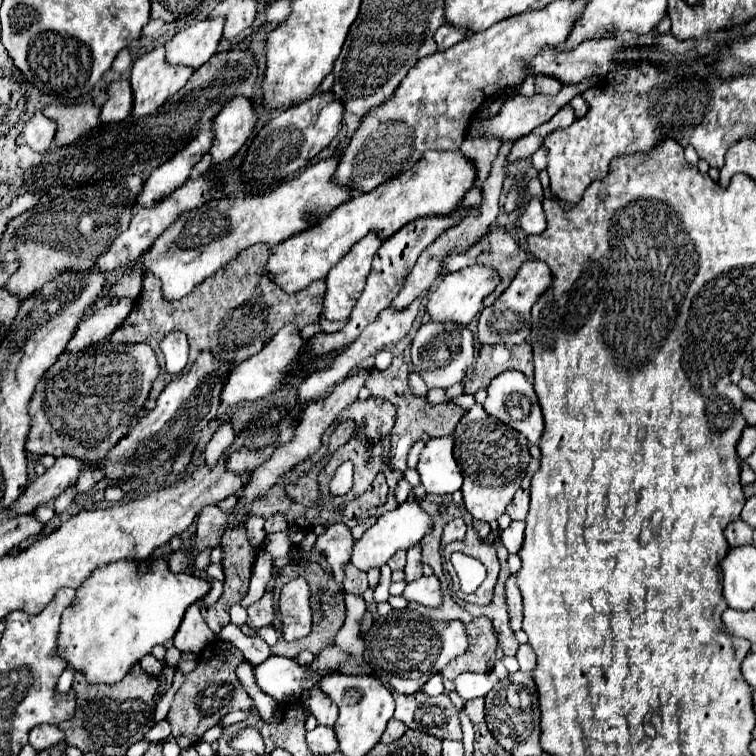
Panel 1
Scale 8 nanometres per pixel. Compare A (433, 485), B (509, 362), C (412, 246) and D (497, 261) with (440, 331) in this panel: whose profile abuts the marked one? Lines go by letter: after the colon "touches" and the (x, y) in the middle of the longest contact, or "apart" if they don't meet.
A: apart
B: touches (469, 371)
C: apart
D: apart

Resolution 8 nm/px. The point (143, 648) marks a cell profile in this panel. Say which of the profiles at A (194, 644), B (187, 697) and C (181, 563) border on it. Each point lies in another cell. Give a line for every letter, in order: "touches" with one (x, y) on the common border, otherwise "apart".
A: touches (183, 618)
B: apart
C: touches (174, 571)

